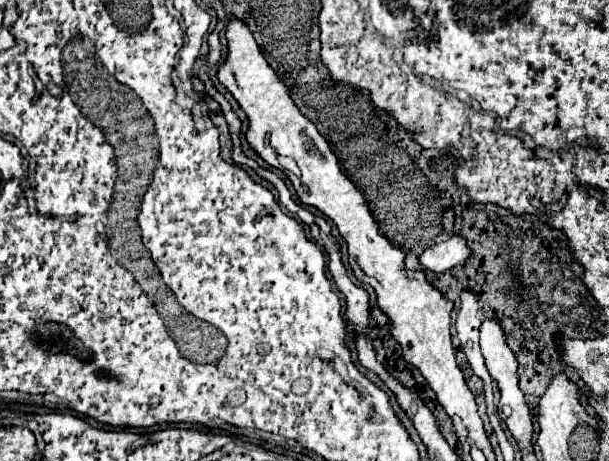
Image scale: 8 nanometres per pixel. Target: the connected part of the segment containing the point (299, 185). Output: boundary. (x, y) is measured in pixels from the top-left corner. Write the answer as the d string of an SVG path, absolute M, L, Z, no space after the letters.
M232 19L230 25L228 25L228 29L226 29L226 39L228 39L228 59L224 61L224 65L220 65L218 79L220 79L220 83L226 85L226 89L234 95L234 99L240 103L240 107L248 115L248 121L250 121L250 127L248 127L248 133L246 133L248 143L254 147L254 151L268 165L272 165L276 169L284 171L284 167L278 161L280 157L292 157L298 163L300 177L294 177L290 173L288 173L288 177L290 177L294 189L298 191L300 201L306 203L306 205L316 207L318 211L322 211L326 217L330 217L336 223L340 235L348 243L348 255L350 255L348 261L350 261L350 267L352 267L356 279L362 281L362 283L370 283L374 287L374 291L378 295L380 309L390 317L390 333L392 333L392 337L402 345L404 359L408 363L412 363L414 367L418 367L418 371L424 375L424 379L428 381L428 385L436 393L436 401L442 407L454 407L454 419L452 419L452 423L454 423L456 437L462 439L462 407L458 407L458 403L462 403L462 399L458 399L458 395L466 395L466 391L458 391L458 383L466 383L466 381L464 381L464 375L462 375L462 371L460 371L460 367L456 363L456 355L454 355L454 347L452 347L452 337L450 337L450 313L454 309L454 303L448 301L436 287L432 287L426 281L424 271L408 271L406 265L404 265L404 251L398 249L398 247L394 247L384 235L380 235L378 225L372 219L370 209L366 205L366 199L354 187L354 183L340 171L336 155L332 153L332 149L326 143L326 139L318 133L318 129L314 127L314 123L310 123L298 111L298 107L294 105L294 101L290 97L288 87L278 79L278 75L272 71L272 67L268 65L268 61L262 57L262 53L260 53L256 41L254 41L250 29L242 21Z

